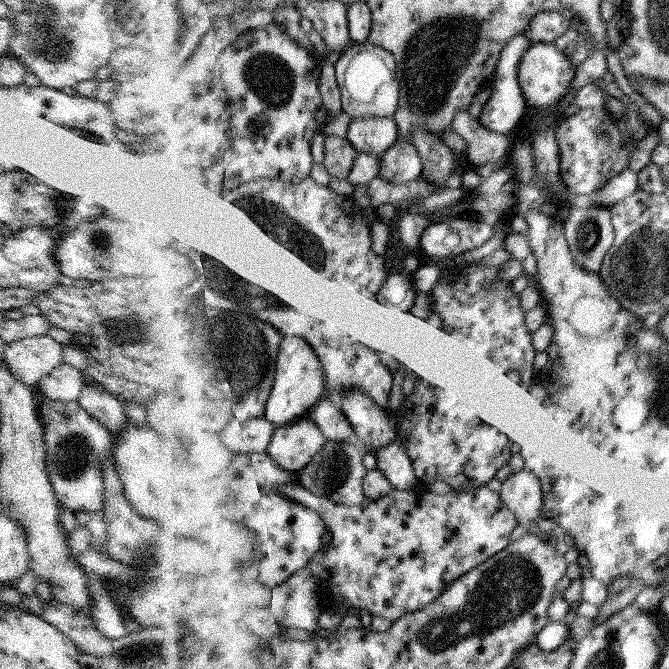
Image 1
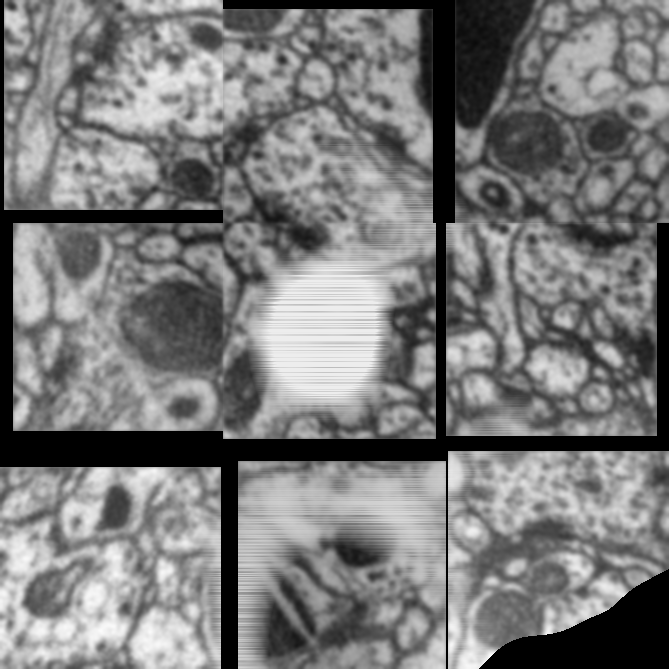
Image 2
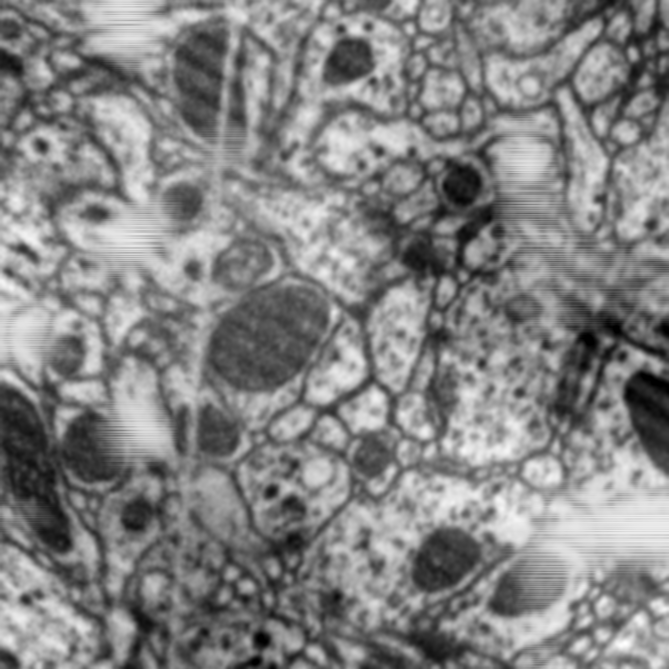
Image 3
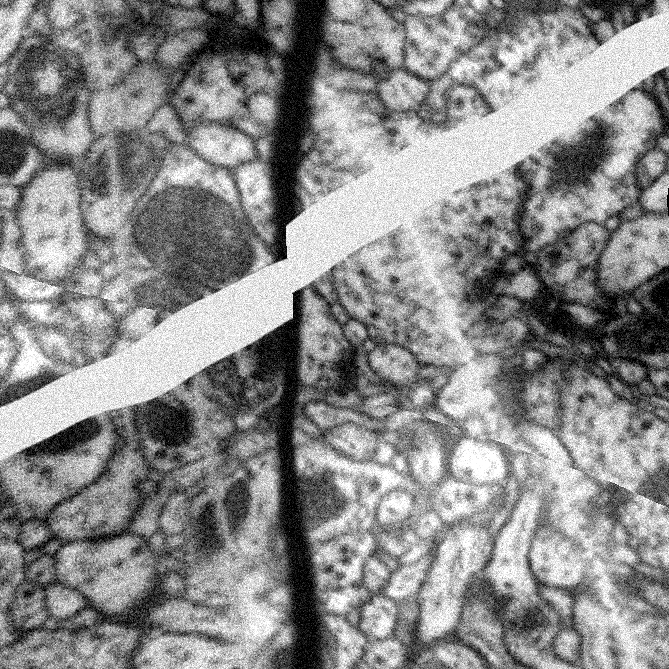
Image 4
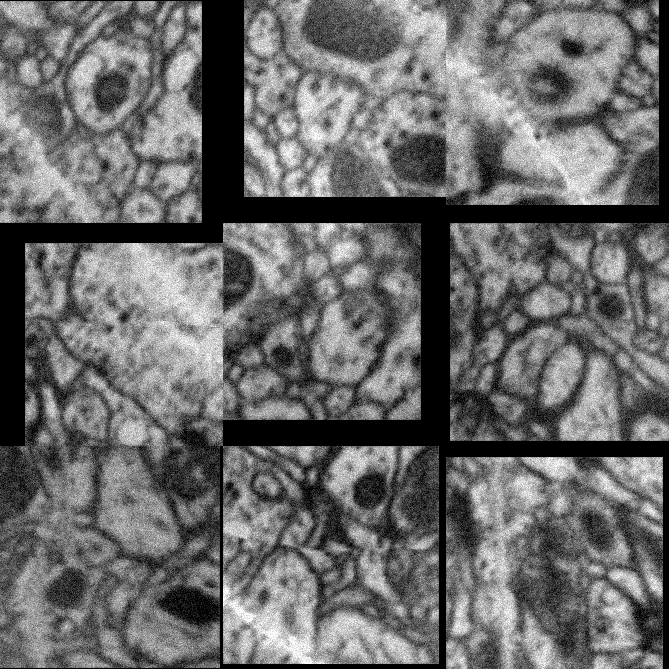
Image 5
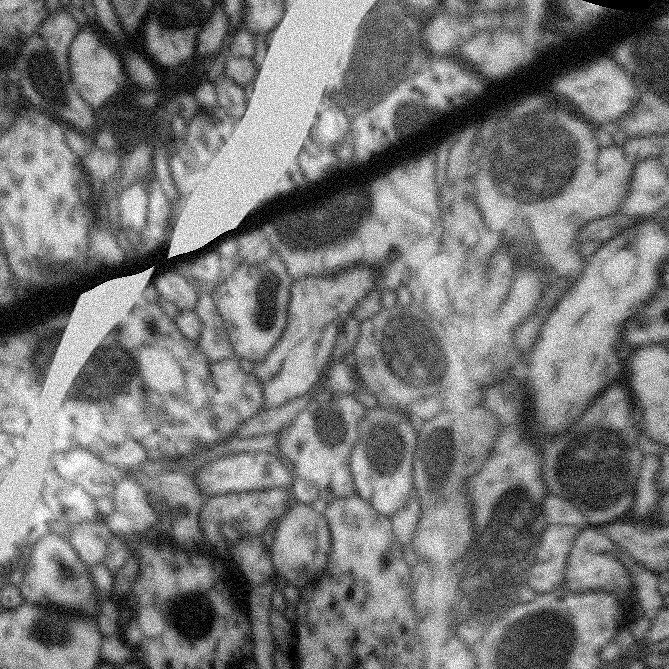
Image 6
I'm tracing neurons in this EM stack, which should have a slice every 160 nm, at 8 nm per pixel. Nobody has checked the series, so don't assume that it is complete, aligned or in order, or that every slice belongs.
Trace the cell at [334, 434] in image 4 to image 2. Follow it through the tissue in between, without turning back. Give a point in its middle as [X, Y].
[349, 409]

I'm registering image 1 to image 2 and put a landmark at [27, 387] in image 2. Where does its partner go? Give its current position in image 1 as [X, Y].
[69, 353]

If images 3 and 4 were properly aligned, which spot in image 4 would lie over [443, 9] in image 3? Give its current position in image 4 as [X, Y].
[382, 615]

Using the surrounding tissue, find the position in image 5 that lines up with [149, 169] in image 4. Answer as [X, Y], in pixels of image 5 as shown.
[474, 660]

